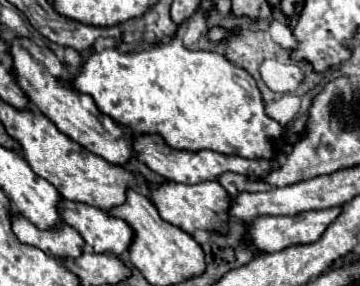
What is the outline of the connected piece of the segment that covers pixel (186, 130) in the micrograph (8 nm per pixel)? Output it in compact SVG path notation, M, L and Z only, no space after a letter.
M174 35L168 43L152 45L134 53L124 53L118 47L92 53L72 79L72 87L90 95L104 115L126 125L134 135L160 135L168 147L178 151L212 149L216 153L240 155L246 159L272 159L276 151L270 141L284 133L282 125L264 113L262 95L248 71L218 53L186 49L180 35Z

